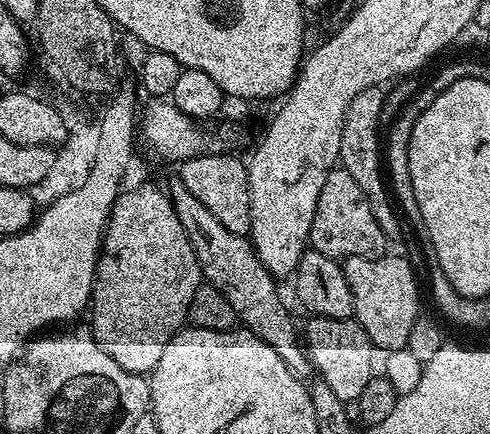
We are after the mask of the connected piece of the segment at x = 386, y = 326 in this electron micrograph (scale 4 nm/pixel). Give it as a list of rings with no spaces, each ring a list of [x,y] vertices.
[[[351,256],[344,259],[347,284],[353,297],[353,318],[367,332],[378,351],[404,350],[408,347],[411,327],[419,317],[421,302],[417,299],[417,278],[413,266],[405,258],[364,258]]]

